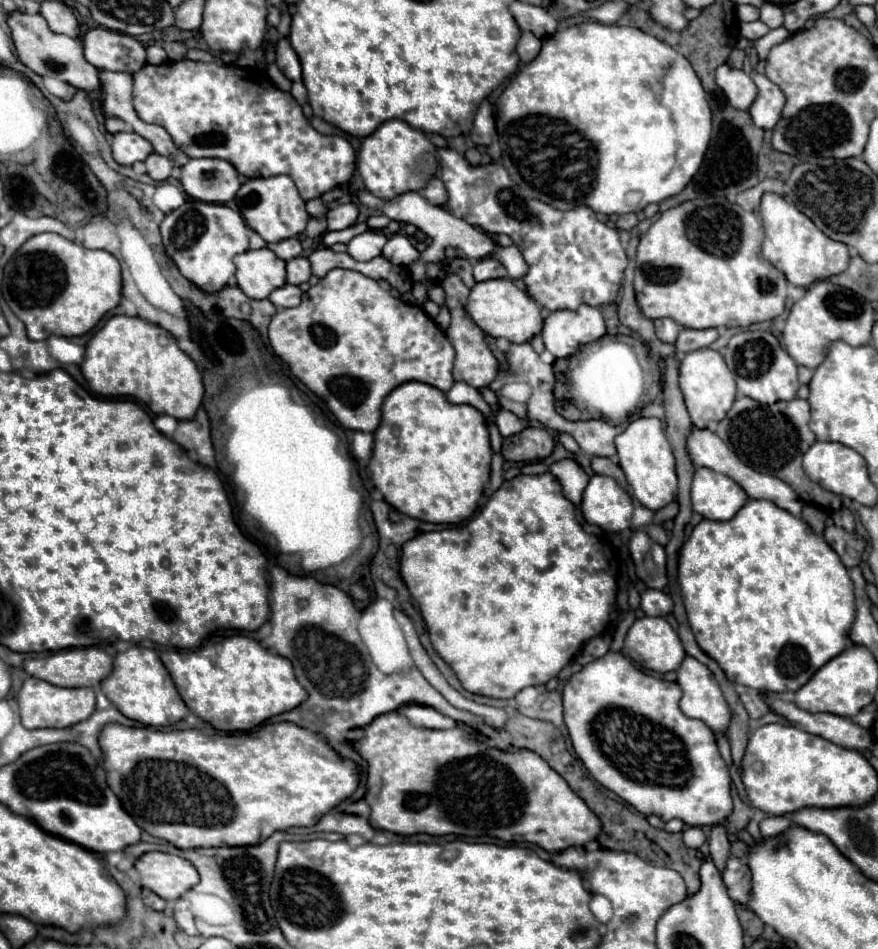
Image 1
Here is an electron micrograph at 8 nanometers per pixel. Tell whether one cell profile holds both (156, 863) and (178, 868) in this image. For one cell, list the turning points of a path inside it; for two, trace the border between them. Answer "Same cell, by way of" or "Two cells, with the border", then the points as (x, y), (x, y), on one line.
Same cell, by way of (167, 869)

